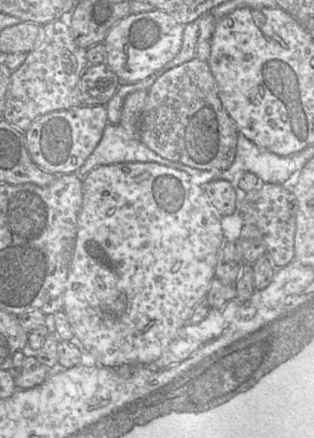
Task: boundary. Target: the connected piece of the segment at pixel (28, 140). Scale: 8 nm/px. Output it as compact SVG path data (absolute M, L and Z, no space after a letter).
M106 105L50 112L35 119L24 132L26 148L31 160L42 170L57 176L74 174L100 142L107 124Z

